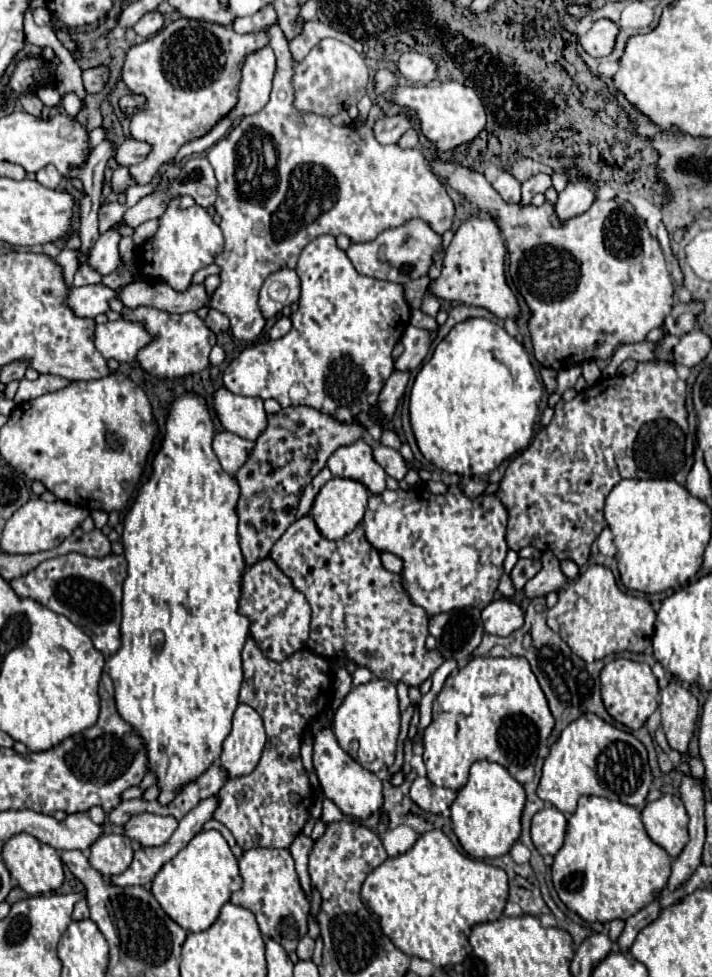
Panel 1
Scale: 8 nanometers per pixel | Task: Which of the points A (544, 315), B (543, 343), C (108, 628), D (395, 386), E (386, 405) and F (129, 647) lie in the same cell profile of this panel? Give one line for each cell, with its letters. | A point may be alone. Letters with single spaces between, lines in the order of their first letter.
A B
C
D E
F

